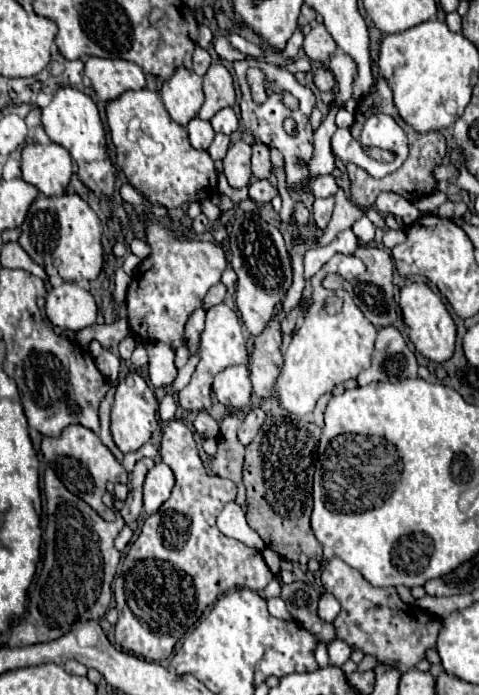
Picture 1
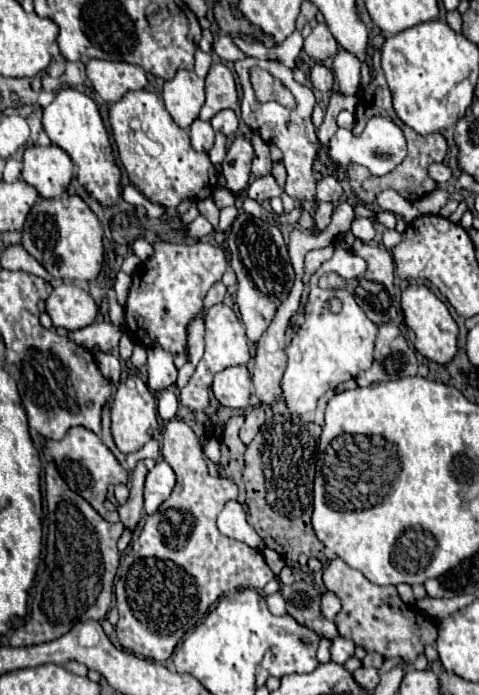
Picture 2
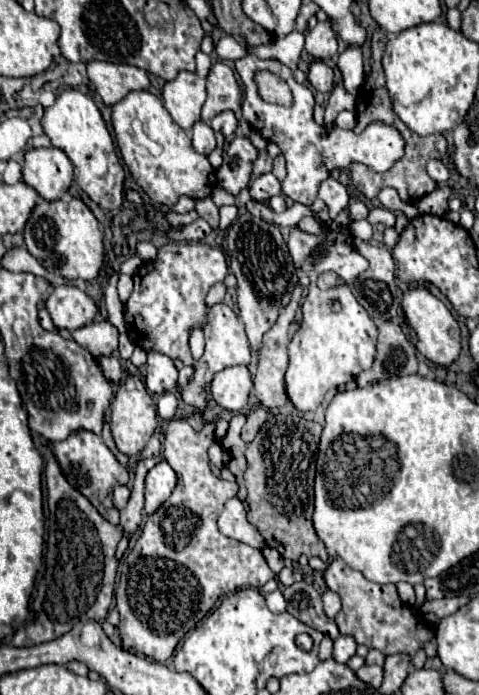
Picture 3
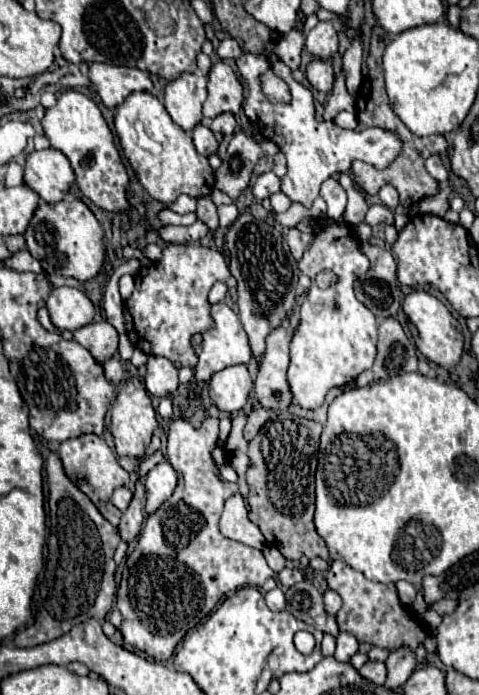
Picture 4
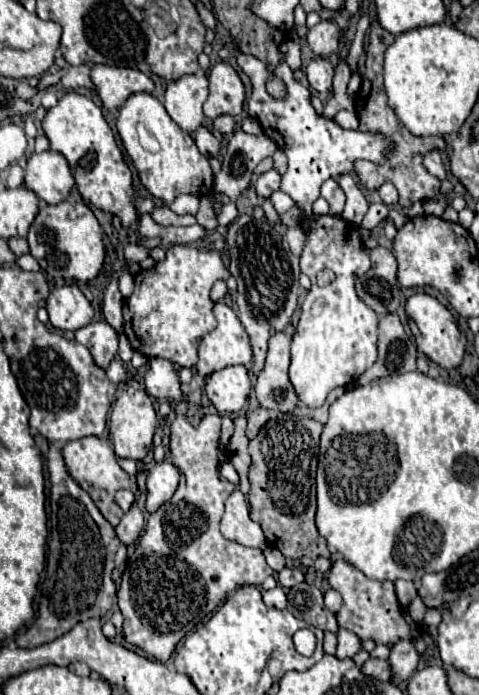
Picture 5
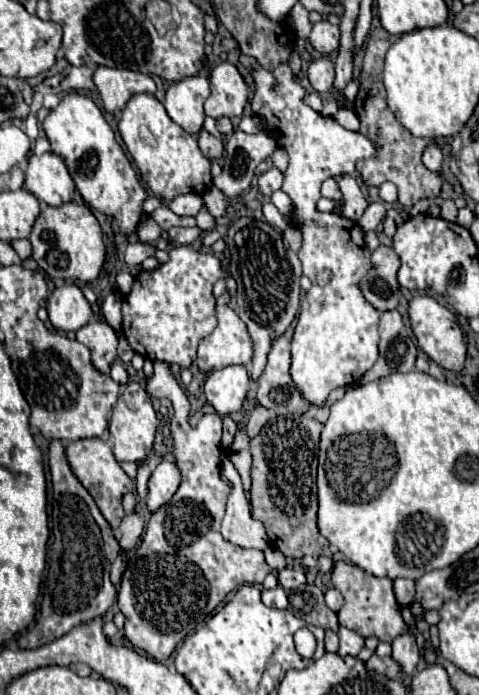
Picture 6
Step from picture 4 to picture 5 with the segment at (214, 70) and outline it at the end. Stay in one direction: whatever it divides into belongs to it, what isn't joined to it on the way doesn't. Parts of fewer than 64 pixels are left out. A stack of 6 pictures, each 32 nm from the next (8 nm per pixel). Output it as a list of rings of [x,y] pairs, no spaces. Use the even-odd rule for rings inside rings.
[[[218,62],[210,76],[210,96],[204,102],[204,116],[218,118],[222,114],[240,116],[246,102],[246,88],[238,72],[228,62]]]

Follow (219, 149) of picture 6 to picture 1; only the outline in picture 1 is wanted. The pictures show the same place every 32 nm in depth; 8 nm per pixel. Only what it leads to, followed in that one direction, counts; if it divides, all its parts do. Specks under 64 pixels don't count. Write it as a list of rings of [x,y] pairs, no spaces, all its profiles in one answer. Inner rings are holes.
[[[192,118],[188,124],[188,138],[196,150],[208,150],[214,140],[214,130],[212,130],[210,122],[204,122],[200,118]]]

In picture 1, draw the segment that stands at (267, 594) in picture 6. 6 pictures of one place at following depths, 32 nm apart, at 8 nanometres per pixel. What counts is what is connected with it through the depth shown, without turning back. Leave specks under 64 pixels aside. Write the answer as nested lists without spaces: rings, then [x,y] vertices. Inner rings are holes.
[[[273,597],[267,599],[268,611],[272,616],[278,616],[278,618],[288,618],[288,610],[286,610],[286,603],[281,597]]]

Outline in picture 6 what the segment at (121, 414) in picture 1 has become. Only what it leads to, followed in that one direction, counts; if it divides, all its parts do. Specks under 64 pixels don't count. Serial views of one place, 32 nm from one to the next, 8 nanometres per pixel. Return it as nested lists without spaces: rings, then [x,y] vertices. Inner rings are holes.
[[[130,382],[122,388],[118,402],[114,404],[112,418],[108,424],[110,430],[110,444],[112,452],[118,462],[142,462],[152,454],[152,444],[154,444],[154,434],[158,428],[158,416],[152,406],[150,394],[136,382]]]

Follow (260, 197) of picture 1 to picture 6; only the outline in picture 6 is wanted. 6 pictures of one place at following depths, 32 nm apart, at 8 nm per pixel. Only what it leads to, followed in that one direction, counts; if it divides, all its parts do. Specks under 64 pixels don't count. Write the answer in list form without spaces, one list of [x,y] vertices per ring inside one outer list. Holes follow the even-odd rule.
[[[270,168],[268,172],[264,172],[260,178],[258,178],[258,188],[260,188],[260,194],[266,194],[270,196],[274,190],[278,190],[284,182],[284,172],[280,172],[278,168]]]

